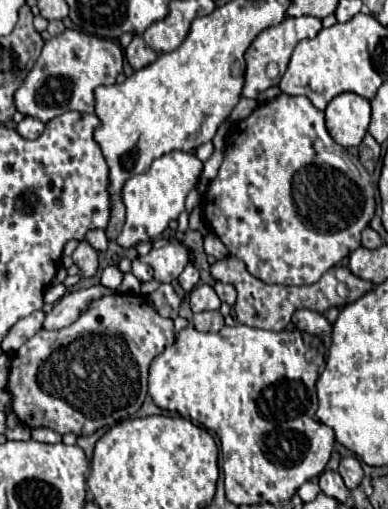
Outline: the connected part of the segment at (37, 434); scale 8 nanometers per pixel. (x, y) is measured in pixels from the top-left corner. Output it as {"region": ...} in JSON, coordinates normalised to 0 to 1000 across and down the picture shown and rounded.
{"region":[[[80,841],[80,861],[95,868],[121,868],[121,872],[157,868],[157,857],[126,841]]]}

